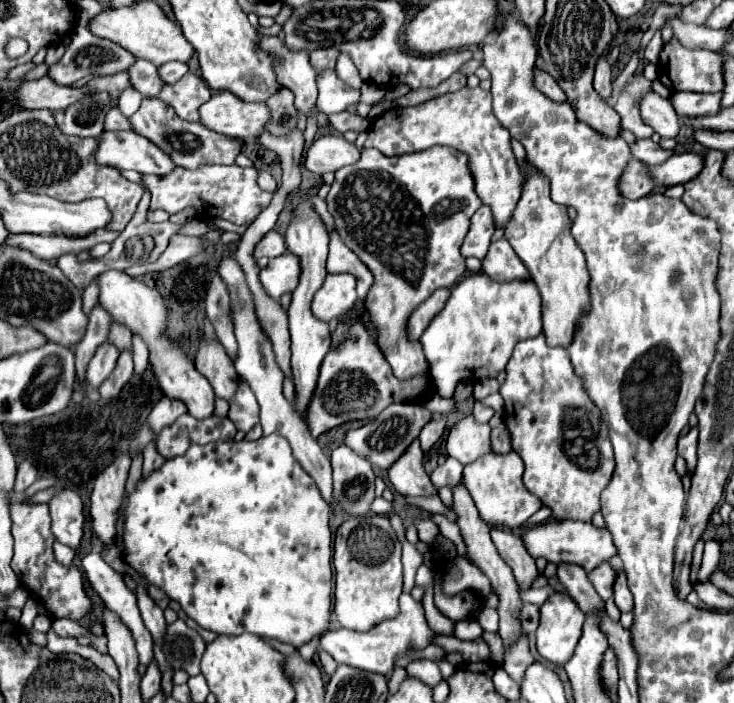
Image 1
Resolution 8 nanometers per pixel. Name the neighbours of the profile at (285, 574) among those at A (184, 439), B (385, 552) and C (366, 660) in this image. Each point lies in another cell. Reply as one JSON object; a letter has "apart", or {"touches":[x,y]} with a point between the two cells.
{"A":{"touches":[201,444]},"B":{"touches":[332,582]},"C":{"touches":[328,630]}}

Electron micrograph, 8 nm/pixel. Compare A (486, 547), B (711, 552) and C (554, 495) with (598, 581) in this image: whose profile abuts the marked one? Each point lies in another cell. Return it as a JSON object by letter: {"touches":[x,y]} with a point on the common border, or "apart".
{"A":"apart","B":"apart","C":"apart"}

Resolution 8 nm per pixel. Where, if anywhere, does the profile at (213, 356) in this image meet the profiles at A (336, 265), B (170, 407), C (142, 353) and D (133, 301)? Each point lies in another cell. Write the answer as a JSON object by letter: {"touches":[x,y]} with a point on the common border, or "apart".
{"A":"apart","B":"apart","C":"apart","D":{"touches":[205,377]}}

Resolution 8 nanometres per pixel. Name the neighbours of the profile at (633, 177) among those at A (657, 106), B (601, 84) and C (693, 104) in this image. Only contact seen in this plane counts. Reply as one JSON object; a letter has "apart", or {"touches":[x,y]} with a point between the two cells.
{"A":"apart","B":"apart","C":"apart"}

